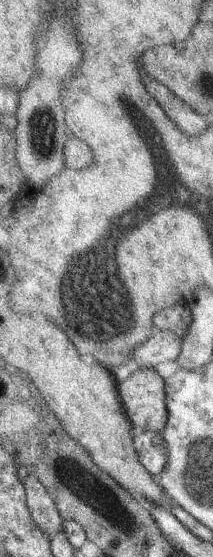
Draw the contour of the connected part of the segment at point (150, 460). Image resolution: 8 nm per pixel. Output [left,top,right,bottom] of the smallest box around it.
[134,430,169,476]

